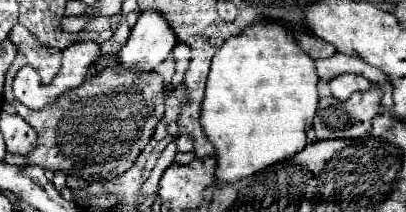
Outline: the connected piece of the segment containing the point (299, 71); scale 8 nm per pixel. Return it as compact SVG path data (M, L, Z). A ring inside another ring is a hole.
M279 22L251 24L251 26L247 26L239 36L229 38L229 40L217 50L217 54L213 56L213 64L211 64L209 78L207 78L207 90L205 90L203 110L201 110L201 124L203 124L203 130L205 130L207 138L209 138L209 142L215 146L215 156L217 156L215 176L217 176L217 182L219 182L219 184L223 184L223 182L229 184L229 182L237 182L239 178L253 176L255 172L259 172L259 170L275 164L275 162L281 162L281 160L285 160L285 158L291 158L293 154L297 154L299 150L305 148L305 144L307 144L307 130L309 130L309 126L313 124L313 116L315 116L317 104L319 104L317 82L319 82L319 76L317 76L315 60L309 58L309 54L305 54L305 52L297 46L291 28L285 26L285 24L279 24Z

